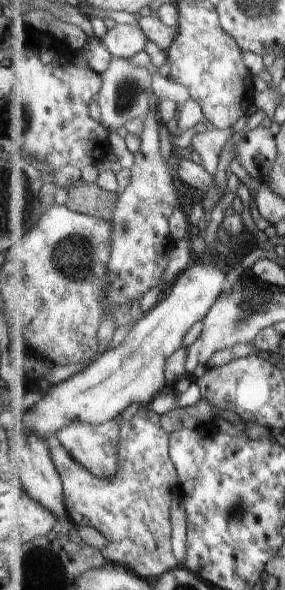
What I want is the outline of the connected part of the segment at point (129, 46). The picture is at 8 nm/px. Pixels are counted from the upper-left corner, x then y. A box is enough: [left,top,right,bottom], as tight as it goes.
[104,21,152,59]

